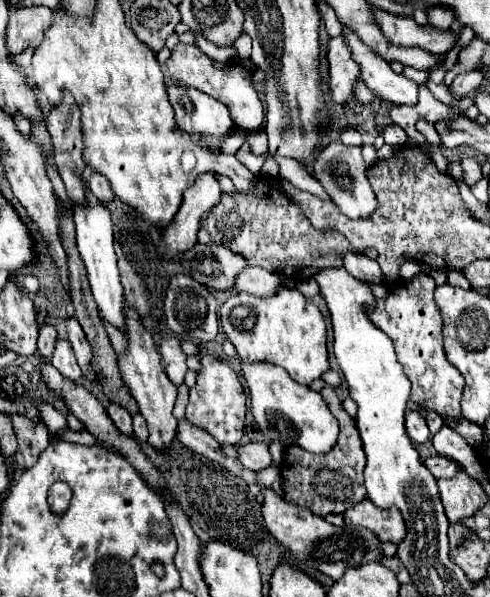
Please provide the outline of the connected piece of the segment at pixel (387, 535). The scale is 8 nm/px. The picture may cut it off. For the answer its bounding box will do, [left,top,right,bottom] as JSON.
[343,500,405,542]

